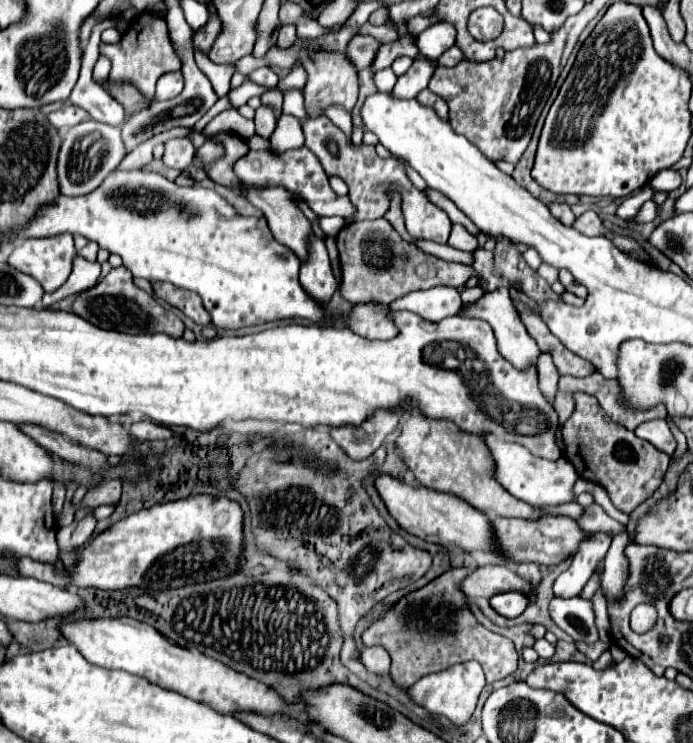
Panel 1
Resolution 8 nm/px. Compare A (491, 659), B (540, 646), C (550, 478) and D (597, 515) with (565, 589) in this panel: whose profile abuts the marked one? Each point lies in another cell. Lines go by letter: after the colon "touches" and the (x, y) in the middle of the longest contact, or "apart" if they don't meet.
A: apart
B: apart
C: apart
D: touches (602, 532)

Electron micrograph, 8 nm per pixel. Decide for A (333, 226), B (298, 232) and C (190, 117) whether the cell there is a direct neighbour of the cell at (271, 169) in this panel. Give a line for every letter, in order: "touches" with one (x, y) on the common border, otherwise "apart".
A: touches (331, 216)
B: touches (268, 187)
C: apart

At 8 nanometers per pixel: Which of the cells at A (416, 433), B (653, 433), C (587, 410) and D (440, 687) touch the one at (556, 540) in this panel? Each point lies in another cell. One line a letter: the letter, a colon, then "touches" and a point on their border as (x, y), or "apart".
A: touches (520, 517)
B: apart
C: apart
D: apart

